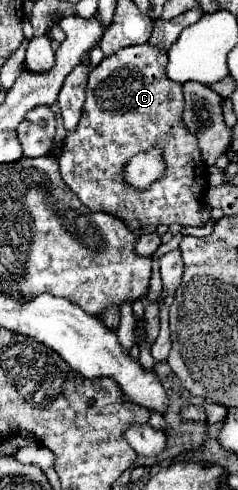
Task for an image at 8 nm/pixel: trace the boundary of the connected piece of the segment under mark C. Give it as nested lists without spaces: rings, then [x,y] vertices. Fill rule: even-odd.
[[[140,44],[122,48],[92,68],[84,114],[78,128],[68,132],[64,152],[58,158],[64,182],[84,206],[114,214],[132,230],[158,224],[204,224],[200,208],[204,204],[206,166],[200,158],[198,140],[178,122],[184,108],[182,84],[166,78],[166,62],[166,50]],[[150,146],[164,148],[166,186],[150,186],[146,192],[136,192],[124,182],[122,170],[132,156]]]

